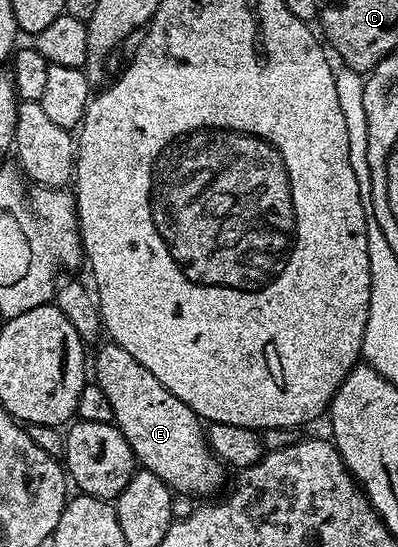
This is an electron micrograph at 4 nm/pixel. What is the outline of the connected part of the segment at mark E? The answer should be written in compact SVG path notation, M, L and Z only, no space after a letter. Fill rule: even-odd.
M114 343L107 344L96 353L94 381L95 384L102 387L102 391L106 391L106 399L110 399L114 424L122 431L126 443L130 443L139 468L149 469L151 473L158 475L158 479L162 479L162 483L166 483L168 488L177 494L189 494L196 499L208 499L219 494L225 488L224 473L226 474L226 469L212 454L201 418L197 417L196 412L190 407L186 407L186 403L182 403L182 399L178 399L178 395L166 391L166 387L162 387L162 383L158 383L158 379L154 379L154 375L150 375L150 371L146 371L146 367L142 367L142 363L138 363L132 358L130 351L118 347Z

